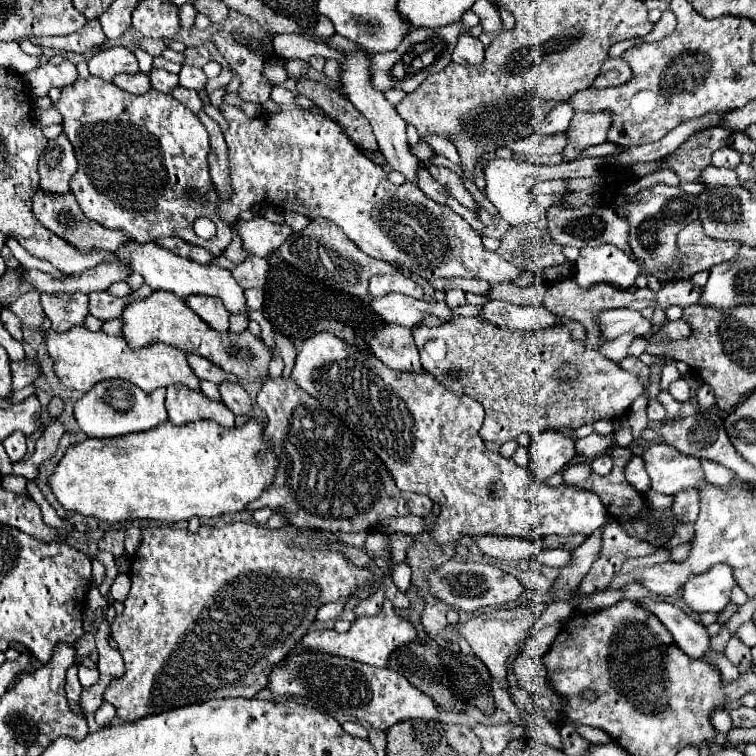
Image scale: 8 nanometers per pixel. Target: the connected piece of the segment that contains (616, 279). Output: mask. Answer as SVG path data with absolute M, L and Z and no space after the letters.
M615 246L583 248L575 262L575 280L581 288L607 282L625 290L635 284L637 276L637 264Z

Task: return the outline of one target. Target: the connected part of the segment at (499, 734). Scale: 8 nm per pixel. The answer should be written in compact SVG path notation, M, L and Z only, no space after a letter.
M513 722L493 726L478 724L473 728L473 731L480 738L483 751L490 755L498 755L499 752L503 752L507 742L511 742L513 738L525 736L525 730Z

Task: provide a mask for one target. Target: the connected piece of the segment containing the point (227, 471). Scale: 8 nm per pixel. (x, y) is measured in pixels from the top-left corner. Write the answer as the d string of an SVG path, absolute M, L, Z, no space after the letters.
M249 418L243 426L233 428L223 428L213 420L197 420L185 426L163 422L147 432L133 432L127 436L101 440L89 438L65 452L57 470L49 478L49 484L63 508L83 516L97 516L105 522L125 522L135 518L181 522L193 516L213 518L243 512L263 490L273 486L277 474L277 456L263 430L265 424L257 418Z

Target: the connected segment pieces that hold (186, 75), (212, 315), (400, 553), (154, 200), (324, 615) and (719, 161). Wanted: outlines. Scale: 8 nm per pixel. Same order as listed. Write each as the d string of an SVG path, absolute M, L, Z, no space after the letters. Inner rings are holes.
M183 64L181 72L179 72L179 84L185 86L185 88L193 88L193 90L201 92L205 88L205 84L207 84L207 76L199 66Z
M193 294L187 300L187 306L201 318L205 320L209 326L213 326L215 330L227 330L229 328L229 310L223 306L221 298L211 298L211 296L201 296L201 294Z
M391 534L391 552L393 552L393 562L403 562L407 558L407 548L415 542L415 536L409 534Z
M93 76L65 86L55 106L63 116L63 132L71 140L79 162L79 170L71 182L71 192L77 196L77 202L87 218L99 222L101 226L123 230L125 234L137 238L137 242L155 240L159 236L177 236L189 244L203 246L217 256L223 254L231 242L231 228L221 222L217 214L213 214L213 182L209 178L207 166L209 136L205 126L201 126L199 118L191 110L187 110L169 94L149 90L143 96L135 96L111 82L101 82ZM187 188L209 194L209 210L197 210L197 204L189 204L185 198ZM199 216L207 216L215 222L217 234L213 238L203 240L193 232L193 222Z
M343 600L341 602L333 602L333 604L325 604L325 606L319 608L315 620L319 620L319 622L333 620L333 618L337 618L341 614L341 610L343 610Z
M721 148L713 154L713 166L717 168L737 168L741 162L741 154L733 152L731 148Z

